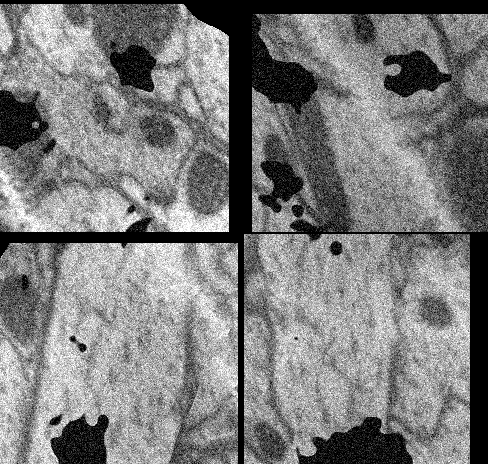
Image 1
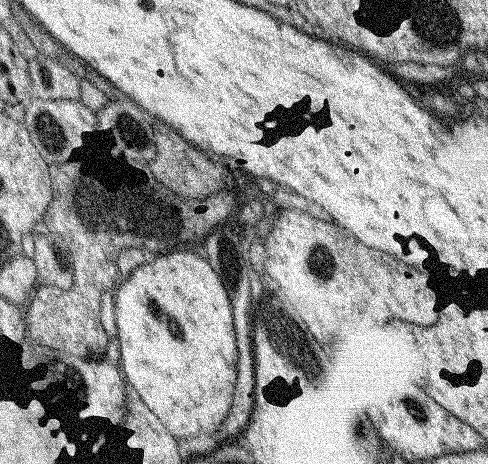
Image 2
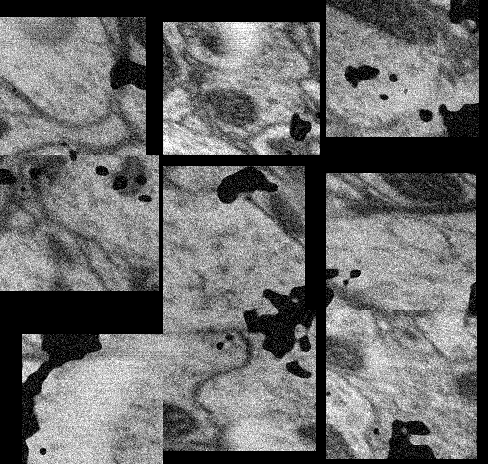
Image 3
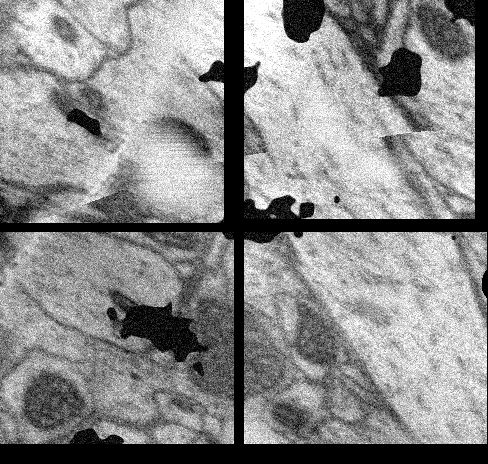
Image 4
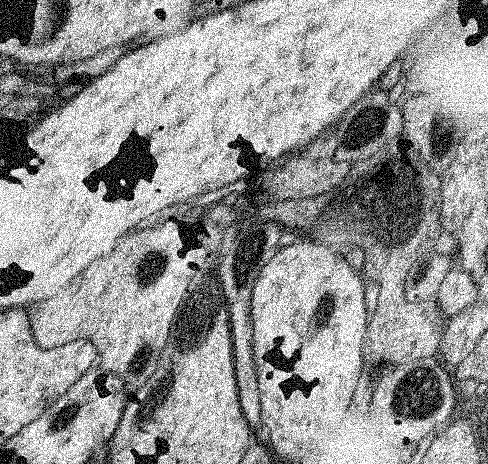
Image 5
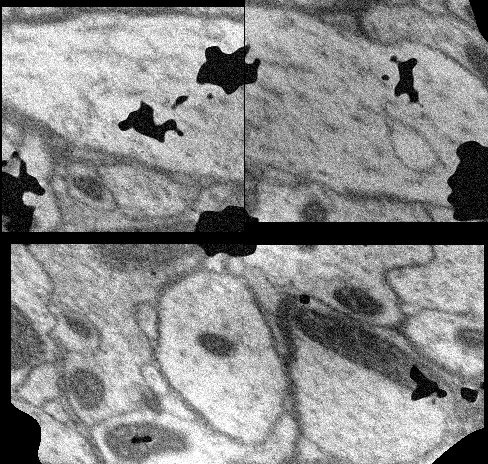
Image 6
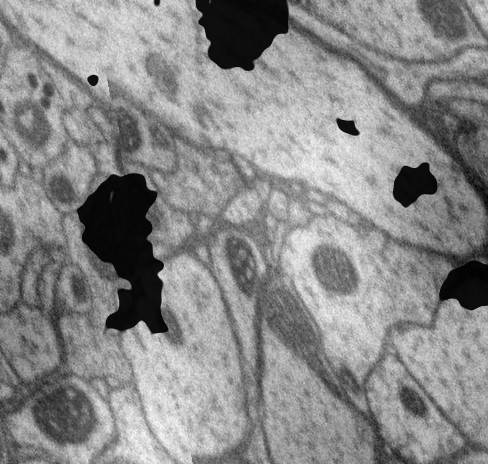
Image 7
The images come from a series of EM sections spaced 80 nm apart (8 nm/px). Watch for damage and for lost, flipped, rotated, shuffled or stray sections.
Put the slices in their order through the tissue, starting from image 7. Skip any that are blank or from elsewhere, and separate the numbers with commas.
7, 4, 5, 2, 1, 6, 3

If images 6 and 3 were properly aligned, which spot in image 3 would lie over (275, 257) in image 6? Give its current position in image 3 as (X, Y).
(111, 212)

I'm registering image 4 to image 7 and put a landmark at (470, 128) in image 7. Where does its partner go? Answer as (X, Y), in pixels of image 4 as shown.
(346, 0)

